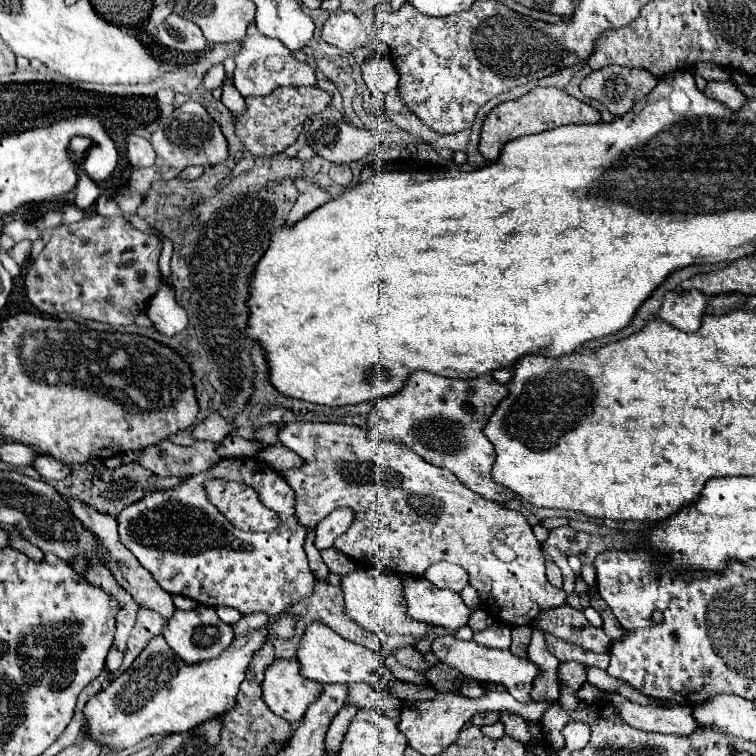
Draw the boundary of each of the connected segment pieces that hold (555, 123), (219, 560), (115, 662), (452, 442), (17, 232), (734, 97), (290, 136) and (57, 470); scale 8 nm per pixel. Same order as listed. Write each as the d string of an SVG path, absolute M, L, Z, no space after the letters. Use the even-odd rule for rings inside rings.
M534 88L528 94L516 98L516 100L506 100L500 102L496 108L492 108L482 124L480 132L480 144L478 150L480 154L488 160L494 162L500 156L500 150L506 142L520 138L524 134L538 134L546 132L564 124L594 124L600 120L600 112L592 108L590 104L566 94L564 90L558 88Z
M220 458L220 462L212 466L212 470L194 474L192 478L182 480L172 490L152 492L146 498L138 500L136 504L128 506L118 516L118 524L120 524L120 542L140 560L144 568L152 572L156 582L168 594L180 594L180 596L190 594L186 598L192 598L196 604L206 604L214 608L232 606L238 608L242 614L268 612L270 616L278 616L288 606L296 604L300 598L310 596L314 592L316 578L308 568L308 558L304 552L306 528L302 528L296 522L292 488L288 486L288 482L284 482L278 470L272 470L262 462L256 462L256 458ZM212 478L226 478L252 486L260 494L260 500L280 514L280 528L272 532L242 532L232 524L228 524L226 518L206 498L204 482Z
M112 646L106 659L106 667L111 673L115 673L119 670L122 664L122 658L124 658L124 654L122 654L116 646Z
M416 370L416 374L410 374L404 390L378 400L368 418L368 434L374 440L406 446L428 464L450 470L482 498L506 504L516 498L516 494L492 480L494 448L482 432L488 418L506 396L508 384L498 384L492 374L474 380L454 380Z
M12 220L12 222L8 222L8 224L2 228L2 232L8 234L8 236L12 236L16 242L20 242L20 240L30 240L30 242L34 242L34 240L42 238L42 234L40 234L40 230L36 228L36 224L24 222L24 220Z
M710 80L710 82L706 82L704 94L712 100L718 100L718 102L726 104L730 110L738 110L746 102L746 96L732 82Z
M284 86L284 88L276 88L268 96L246 98L246 104L248 104L248 108L246 108L244 114L234 114L236 116L236 134L238 134L238 138L242 140L246 150L250 150L254 156L274 156L274 154L282 152L286 146L296 142L298 134L302 132L302 126L304 126L306 118L312 118L314 114L322 112L330 104L330 94L326 94L318 86Z
M36 454L36 458L32 460L32 468L46 480L60 480L66 478L72 470L68 466L64 466L62 462L54 460L50 454Z

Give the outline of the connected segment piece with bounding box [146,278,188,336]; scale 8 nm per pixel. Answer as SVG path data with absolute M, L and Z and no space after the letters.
M160 278L160 290L152 296L146 308L146 314L150 316L152 324L166 336L180 334L188 326L184 322L186 312L182 310L182 306L178 306L174 294L174 286Z

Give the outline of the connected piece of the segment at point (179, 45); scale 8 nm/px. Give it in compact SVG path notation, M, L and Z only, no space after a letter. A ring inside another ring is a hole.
M174 12L158 26L158 38L164 46L180 52L200 52L206 48L206 38L200 28Z

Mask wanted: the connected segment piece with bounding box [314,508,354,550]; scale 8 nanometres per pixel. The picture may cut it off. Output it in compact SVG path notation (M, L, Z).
M348 508L342 510L334 510L334 514L328 514L328 518L320 520L320 526L316 526L316 548L324 550L330 548L334 544L334 540L344 534L344 530L348 530L348 526L352 524L354 512Z

